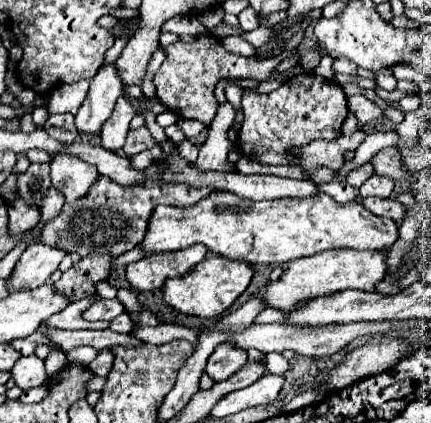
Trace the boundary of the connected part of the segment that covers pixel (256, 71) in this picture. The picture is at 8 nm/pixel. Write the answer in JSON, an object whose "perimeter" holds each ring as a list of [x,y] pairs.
{"perimeter":[[[211,34],[199,36],[199,38],[195,38],[193,42],[187,42],[187,44],[185,44],[185,42],[175,42],[175,44],[171,44],[171,46],[165,46],[165,60],[163,60],[161,68],[159,68],[159,70],[155,72],[155,76],[153,76],[155,96],[157,96],[157,100],[159,100],[163,106],[167,106],[167,110],[175,112],[177,116],[181,116],[181,118],[193,118],[193,120],[199,120],[199,122],[203,122],[205,126],[209,126],[209,124],[213,122],[215,114],[217,114],[217,100],[213,100],[213,88],[217,86],[219,80],[229,78],[229,76],[267,78],[267,76],[271,74],[271,70],[275,70],[275,66],[277,66],[283,58],[287,58],[289,54],[293,54],[293,52],[297,52],[297,50],[283,52],[283,54],[277,56],[277,58],[257,62],[255,58],[243,58],[243,56],[239,56],[239,54],[233,54],[233,52],[225,50],[223,44],[221,44],[221,40],[215,38],[215,36],[211,36]]]}

